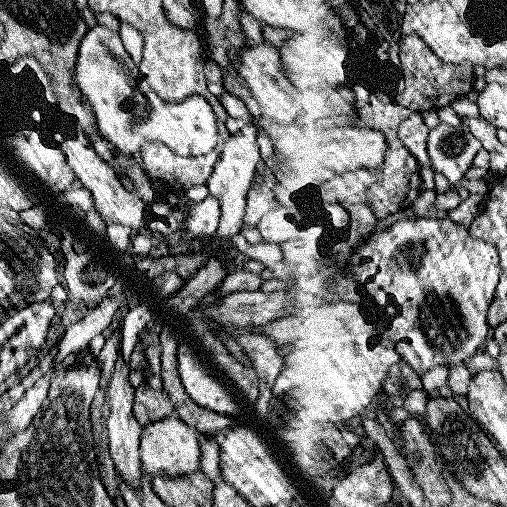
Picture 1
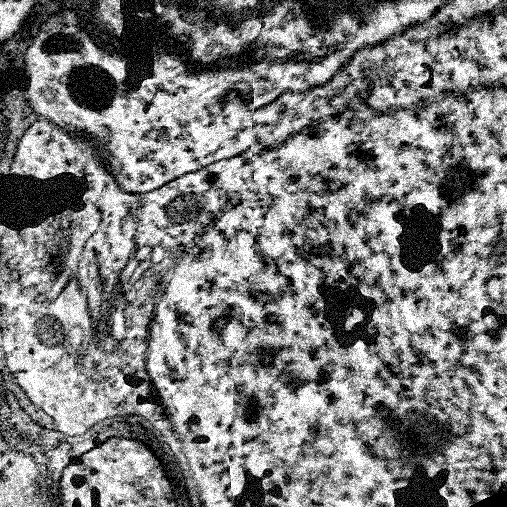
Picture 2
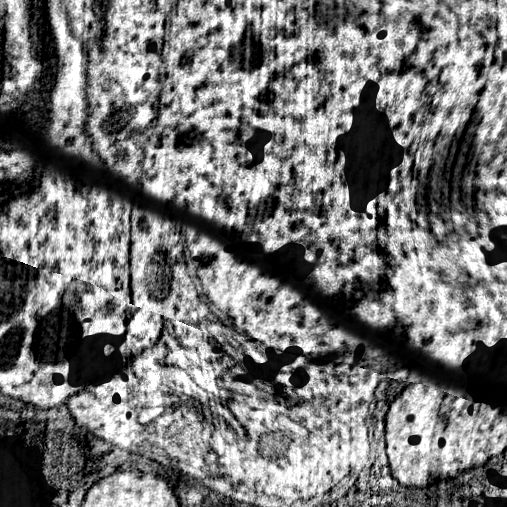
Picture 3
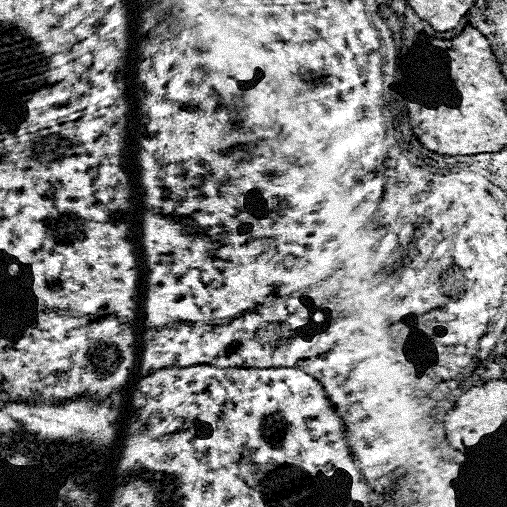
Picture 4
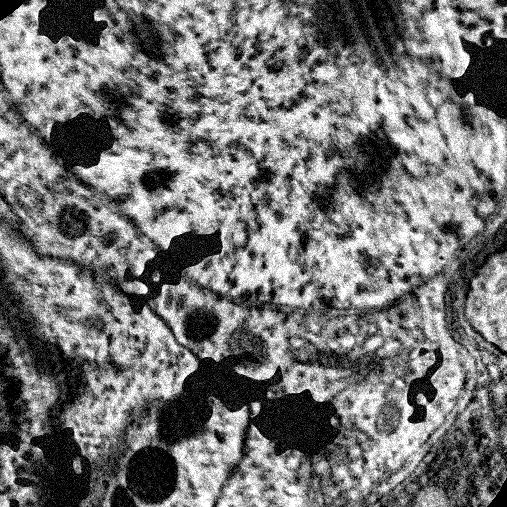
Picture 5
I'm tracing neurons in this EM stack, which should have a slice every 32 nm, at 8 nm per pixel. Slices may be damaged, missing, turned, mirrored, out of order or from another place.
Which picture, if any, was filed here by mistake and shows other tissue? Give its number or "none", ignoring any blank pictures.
1

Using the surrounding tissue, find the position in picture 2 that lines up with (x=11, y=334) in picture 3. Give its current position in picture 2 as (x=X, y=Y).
(x=78, y=40)

